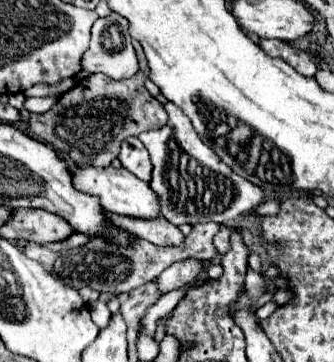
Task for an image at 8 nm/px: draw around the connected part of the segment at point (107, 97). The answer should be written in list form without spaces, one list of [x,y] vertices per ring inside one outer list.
[[[134,41],[134,47],[140,65],[134,77],[114,81],[102,73],[96,73],[80,79],[68,93],[60,95],[60,99],[52,105],[50,111],[42,115],[30,115],[28,129],[32,137],[66,153],[80,167],[108,167],[118,157],[120,143],[126,137],[140,135],[144,131],[160,129],[162,125],[166,125],[168,113],[144,87],[144,81],[148,77],[144,51],[138,41]]]

